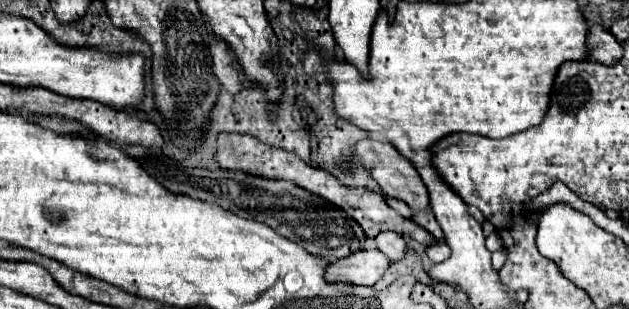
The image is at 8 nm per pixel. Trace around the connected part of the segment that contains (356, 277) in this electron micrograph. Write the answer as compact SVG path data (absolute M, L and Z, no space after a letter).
M361 249L355 255L333 261L325 277L327 281L339 279L355 285L375 285L389 265L389 257L379 249Z

